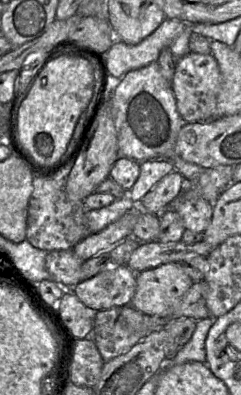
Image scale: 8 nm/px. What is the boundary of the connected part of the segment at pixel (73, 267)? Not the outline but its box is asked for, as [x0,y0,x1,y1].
[45,249,83,290]

